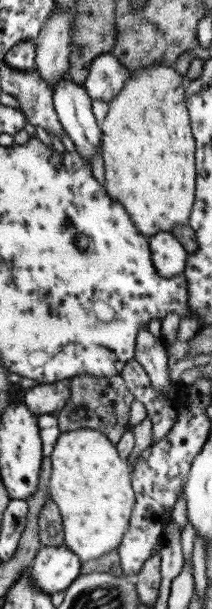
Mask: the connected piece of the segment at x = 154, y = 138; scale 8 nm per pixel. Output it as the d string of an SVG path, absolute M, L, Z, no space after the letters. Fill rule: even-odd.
M150 65L131 72L130 79L110 101L108 113L99 125L102 130L105 189L114 201L122 203L138 231L148 239L160 231L172 232L174 225L188 224L194 205L195 139L186 107L183 78L173 66L168 65Z

